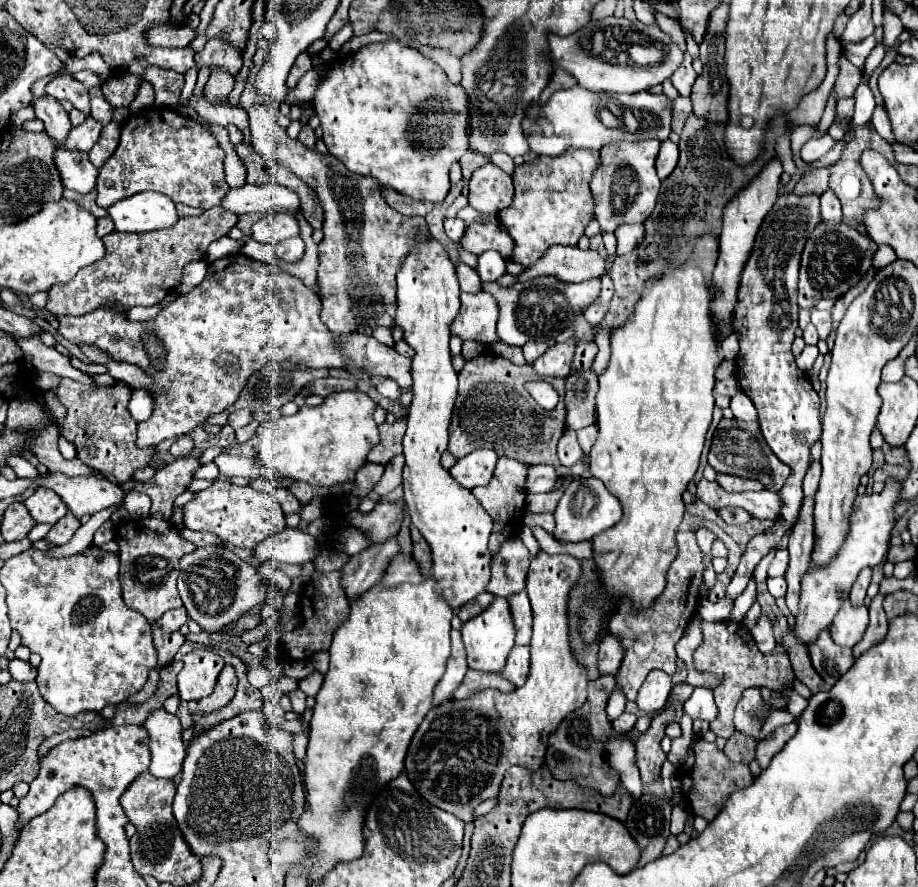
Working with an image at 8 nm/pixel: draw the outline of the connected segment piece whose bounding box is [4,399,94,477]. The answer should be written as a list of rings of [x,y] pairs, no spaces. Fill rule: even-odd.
[[[10,401],[10,409],[8,409],[8,417],[6,417],[6,423],[4,423],[8,429],[12,431],[20,431],[24,437],[26,437],[26,449],[42,463],[48,467],[50,473],[64,473],[64,475],[94,475],[92,469],[88,469],[86,465],[82,465],[82,461],[76,461],[76,459],[64,459],[58,451],[58,427],[56,427],[56,421],[34,401]]]

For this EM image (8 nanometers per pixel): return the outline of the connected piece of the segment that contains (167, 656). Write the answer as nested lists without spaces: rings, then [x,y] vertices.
[[[156,623],[152,625],[152,633],[154,633],[154,647],[158,649],[158,665],[156,667],[164,667],[174,661],[180,645],[184,643],[184,635],[182,633],[166,635],[160,631],[160,627]]]

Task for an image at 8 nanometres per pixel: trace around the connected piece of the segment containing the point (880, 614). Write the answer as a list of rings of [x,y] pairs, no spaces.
[[[878,593],[872,599],[872,603],[870,603],[870,625],[868,625],[868,629],[864,633],[864,639],[854,647],[854,657],[860,657],[874,643],[882,641],[882,637],[888,631],[888,619],[886,619],[886,613],[882,609],[882,601],[884,601],[884,595],[882,593]]]

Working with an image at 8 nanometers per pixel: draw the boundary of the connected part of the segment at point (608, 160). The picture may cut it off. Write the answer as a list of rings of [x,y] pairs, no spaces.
[[[620,141],[600,149],[600,165],[590,181],[600,233],[614,233],[622,223],[644,223],[650,217],[660,193],[660,179],[654,169],[658,149],[658,141]]]

